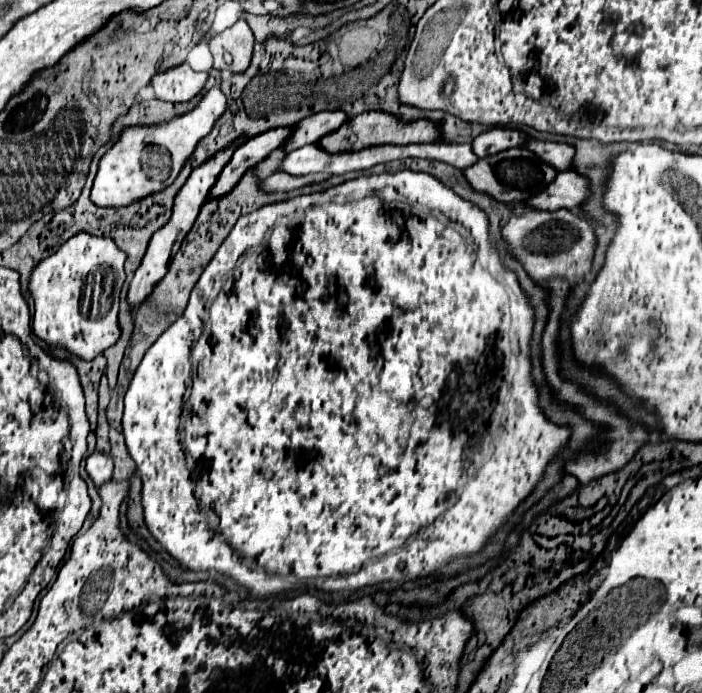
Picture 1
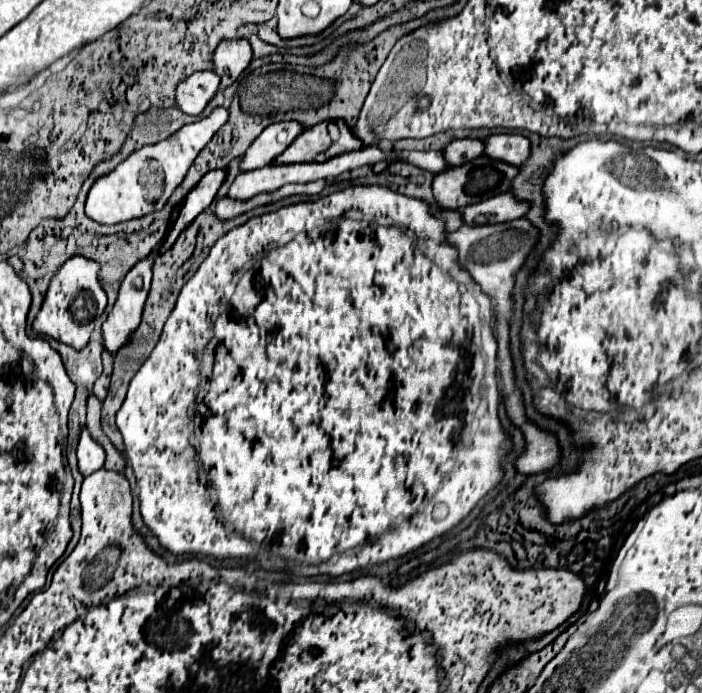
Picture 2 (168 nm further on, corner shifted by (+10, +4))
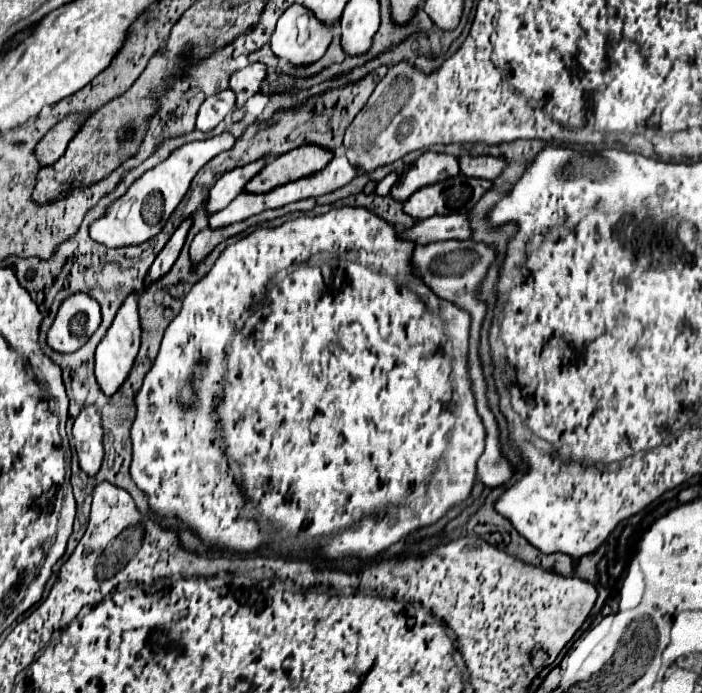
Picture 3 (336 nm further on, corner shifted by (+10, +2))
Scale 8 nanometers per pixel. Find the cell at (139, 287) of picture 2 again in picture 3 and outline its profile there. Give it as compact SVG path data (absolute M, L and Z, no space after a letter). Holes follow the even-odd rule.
M131 294L129 300L123 302L123 306L119 308L111 328L107 330L105 338L101 340L101 344L97 346L95 352L95 378L97 384L101 388L101 392L109 398L113 396L113 392L117 392L121 388L121 384L125 382L125 376L129 376L131 368L133 368L133 360L139 352L139 336L141 336L141 326L139 326L139 314L137 314L139 306L137 306L137 294Z

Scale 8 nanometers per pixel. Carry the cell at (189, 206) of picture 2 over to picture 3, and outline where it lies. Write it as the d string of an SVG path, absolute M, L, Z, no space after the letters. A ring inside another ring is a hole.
M187 218L187 220L175 230L175 234L169 238L167 246L159 252L159 256L157 256L155 262L153 262L153 266L149 268L149 274L147 274L147 278L145 278L145 288L149 288L149 284L153 284L157 278L165 276L165 272L169 272L169 268L175 264L175 260L177 260L183 244L185 244L185 236L187 236L189 228L191 228L191 218Z

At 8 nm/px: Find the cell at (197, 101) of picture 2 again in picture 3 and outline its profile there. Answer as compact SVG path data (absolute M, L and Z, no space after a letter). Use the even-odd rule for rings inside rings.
M223 90L219 94L213 94L211 98L207 98L201 104L201 110L197 116L197 130L211 132L233 110L235 110L235 92L233 90Z

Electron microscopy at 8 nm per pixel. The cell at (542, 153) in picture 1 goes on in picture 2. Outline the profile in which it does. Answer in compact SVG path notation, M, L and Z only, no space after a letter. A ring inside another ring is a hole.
M493 134L485 142L485 154L521 166L529 160L529 138L521 134Z

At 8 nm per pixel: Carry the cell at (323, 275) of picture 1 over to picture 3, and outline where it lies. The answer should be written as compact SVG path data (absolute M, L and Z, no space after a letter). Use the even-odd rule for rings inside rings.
M345 206L345 208L341 208L341 210L331 210L331 212L327 212L327 214L323 214L323 216L301 216L301 218L297 218L297 220L293 220L293 222L285 222L283 226L279 226L279 228L259 228L259 230L255 230L255 232L251 232L249 236L245 236L245 238L241 238L237 244L231 244L231 246L227 246L225 250L223 250L223 254L217 258L217 262L215 262L215 266L209 270L209 276L203 276L193 288L191 288L191 292L185 296L185 300L183 300L183 308L181 308L181 312L179 312L179 316L169 324L169 328L165 330L165 338L163 338L163 344L161 344L161 350L159 350L159 356L157 356L157 360L155 360L155 364L153 364L153 368L149 370L149 374L145 376L145 380L143 380L143 386L141 386L141 390L139 390L139 394L135 396L135 406L137 406L137 418L135 418L135 422L133 422L133 428L131 428L131 440L133 440L133 462L131 462L131 476L133 476L133 480L135 480L135 484L147 494L147 498L149 498L149 506L151 506L151 510L153 512L159 512L161 516L177 516L177 518L185 518L189 524L191 524L191 528L201 536L201 540L203 542L207 542L207 544L213 544L213 546L227 546L227 550L235 550L235 552L249 552L249 550L255 550L257 546L261 546L261 544L269 544L269 546L279 546L279 548L299 548L299 546L303 546L303 544L299 544L299 540L301 542L309 542L309 540L313 540L313 538L321 538L321 536L328 536L326 539L326 546L323 547L322 553L326 557L341 557L341 556L361 556L361 558L373 558L373 556L377 556L389 546L393 546L395 542L399 542L403 536L407 536L409 532L413 532L413 530L417 530L417 528L423 528L423 526L429 526L429 524L433 524L433 522L437 522L441 516L445 516L445 512L451 508L451 506L455 506L455 504L459 504L459 502L463 502L469 494L471 494L471 488L473 488L473 482L475 482L475 474L477 474L477 468L475 468L475 462L477 462L477 458L481 456L481 452L483 452L483 448L485 448L485 430L483 430L483 424L481 424L481 418L479 418L479 414L477 414L477 410L475 410L475 404L473 404L473 396L471 396L471 392L469 392L469 386L467 386L467 378L465 378L465 354L467 354L467 338L469 338L469 316L461 310L459 314L457 312L445 312L445 300L441 300L441 298L437 298L425 284L421 284L421 280L419 278L415 278L413 274L411 274L411 270L409 270L409 258L411 258L411 252L413 252L413 242L407 242L407 240L399 240L397 238L397 230L395 230L395 226L391 226L391 224L387 224L385 220L381 220L381 218L377 218L373 212L369 212L369 210L365 210L365 208L349 208L349 206ZM349 250L357 250L359 252L359 256L355 256L357 258L357 262L361 264L357 264L357 262L349 262L349 260L343 260L345 264L341 264L341 266L337 266L337 272L335 272L335 282L327 282L325 280L325 274L323 274L323 270L325 270L325 266L313 266L309 260L313 260L313 262L319 262L321 258L321 254L331 254L331 252L339 252L339 254L345 254L345 252L349 252ZM305 262L305 264L303 264ZM291 264L297 264L297 268L295 268L295 272L293 274L289 274L281 284L277 284L277 286L271 286L271 282L273 282L273 278L277 276L277 272L281 272L281 270L285 270L285 268L289 268ZM367 266L367 268L365 268ZM369 268L373 268L373 270L369 270ZM341 276L343 276L343 280L341 280ZM249 292L249 294L247 294ZM413 292L417 292L417 296L421 296L421 300L425 300L425 306L423 306L423 302L413 294ZM261 302L261 304L259 304ZM253 304L259 304L259 306L255 306L255 308L251 308L251 316L249 316L249 320L245 322L245 326L243 326L243 330L241 332L237 332L237 322L243 314L245 314L245 310L249 306L253 306ZM425 308L429 308L429 312L433 312L433 314L429 314ZM223 314L223 316L221 316ZM237 332L237 334L235 334ZM233 334L235 334L235 338L233 338ZM233 338L233 342L231 342L231 348L227 350L227 378L225 378L225 348L229 346L229 340ZM421 344L437 344L437 360L421 360ZM220 362L220 363L219 363ZM219 364L221 365L219 367ZM345 376L345 378L343 378ZM167 380L167 382L165 382ZM171 380L171 382L169 382ZM223 380L225 380L225 388L223 388ZM225 390L225 394L223 394L223 398L221 398L221 392ZM221 398L221 400L219 400ZM183 400L187 400L189 404L185 404ZM217 402L219 402L219 406L217 406ZM217 410L217 412L215 412ZM453 410L457 410L457 424L455 424L455 414L451 414ZM217 414L219 414L219 418L217 418ZM217 422L219 422L219 428L223 430L223 434L227 436L227 446L225 446L225 440L221 440L221 434L215 430L215 426L217 426ZM185 432L185 434L183 434ZM179 440L179 442L177 442ZM225 456L227 456L227 460L225 460ZM440 462L440 464L439 464ZM444 463L444 464L442 464ZM187 464L187 466L185 466ZM229 464L241 464L241 472L243 472L243 478L241 478L241 472L239 472L239 466L237 468L229 468ZM237 480L241 480L243 482L243 492L245 492L245 498L249 498L249 502L251 502L251 498L255 498L253 500L253 504L257 502L259 504L259 508L263 510L263 516L267 516L269 518L269 514L273 516L273 520L267 520L267 524L265 526L259 526L257 522L255 522L255 518L257 518L257 514L255 512L247 512L247 514L243 514L245 512L245 502L244 502L244 494L241 491L241 485L237 483ZM425 480L429 480L427 482L427 492L425 492L425 500L419 504L419 510L415 512L411 506L403 506L405 504L405 500L409 498L409 494L415 490L415 488L419 488L419 484L423 484ZM203 524L203 526L201 526ZM273 528L279 528L281 530L281 534L275 534L273 532ZM335 532L341 532L339 534L335 534ZM329 534L332 534L329 536ZM281 538L281 540L279 540Z

